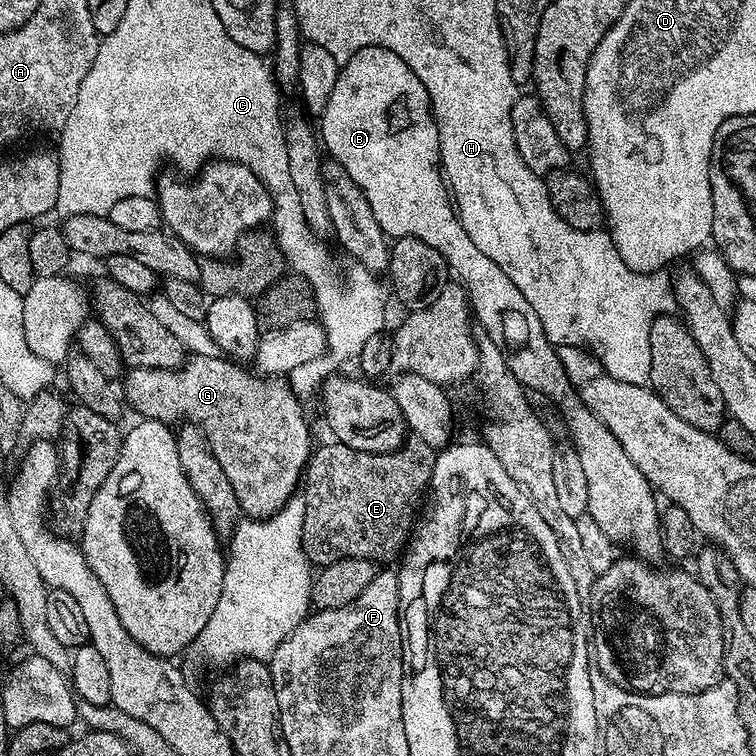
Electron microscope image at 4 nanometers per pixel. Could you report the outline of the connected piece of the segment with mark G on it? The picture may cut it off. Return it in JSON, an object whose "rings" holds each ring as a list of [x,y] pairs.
{"rings":[[[220,354],[189,355],[178,368],[133,368],[123,377],[122,396],[127,407],[137,412],[137,417],[160,420],[169,426],[175,425],[175,420],[196,425],[208,440],[209,448],[226,478],[230,478],[241,513],[248,518],[265,518],[275,514],[292,496],[297,495],[310,459],[308,424],[296,401],[297,393],[287,384],[287,379],[265,378],[242,368],[245,367]]]}

